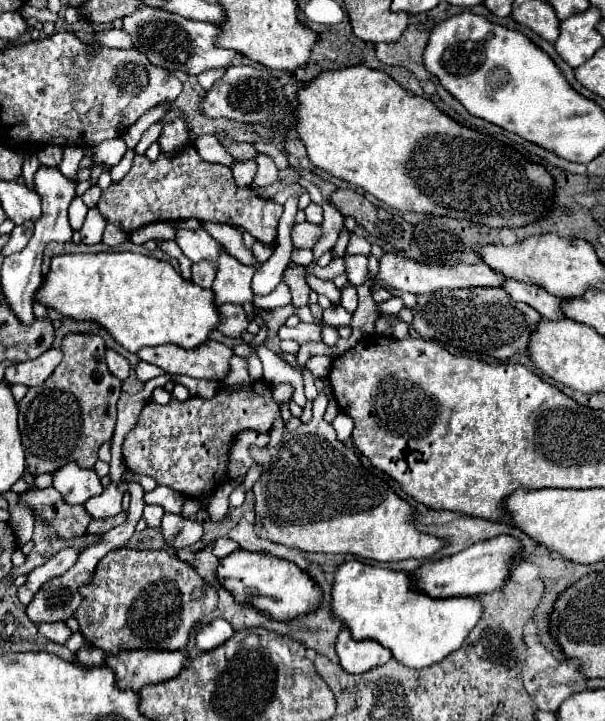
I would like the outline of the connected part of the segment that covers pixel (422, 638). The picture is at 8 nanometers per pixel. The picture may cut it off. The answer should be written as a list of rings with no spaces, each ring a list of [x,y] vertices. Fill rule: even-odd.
[[[358,560],[346,562],[334,576],[332,612],[350,628],[354,640],[376,640],[408,668],[426,668],[456,652],[478,624],[484,608],[478,596],[430,598],[414,588],[408,572],[370,566]]]

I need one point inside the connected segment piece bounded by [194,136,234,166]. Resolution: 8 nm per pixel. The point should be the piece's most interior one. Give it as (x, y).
(210, 150)

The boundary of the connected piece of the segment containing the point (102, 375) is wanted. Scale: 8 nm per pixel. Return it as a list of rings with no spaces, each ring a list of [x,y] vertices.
[[[66,334],[60,350],[64,360],[56,372],[36,388],[30,388],[18,404],[20,436],[26,452],[26,466],[32,474],[60,470],[68,462],[92,468],[98,448],[112,438],[116,426],[116,402],[120,380],[108,372],[104,338],[98,334]]]

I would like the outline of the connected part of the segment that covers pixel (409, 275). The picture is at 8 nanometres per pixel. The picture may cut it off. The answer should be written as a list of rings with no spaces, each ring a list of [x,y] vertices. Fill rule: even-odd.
[[[384,254],[380,258],[380,270],[378,276],[374,278],[376,288],[396,288],[400,292],[412,292],[412,294],[432,294],[440,292],[444,288],[472,288],[472,286],[490,286],[490,288],[502,288],[504,286],[504,276],[488,268],[486,264],[472,264],[472,266],[454,266],[454,268],[444,268],[444,266],[426,266],[420,262],[414,262],[406,258],[404,254]]]

